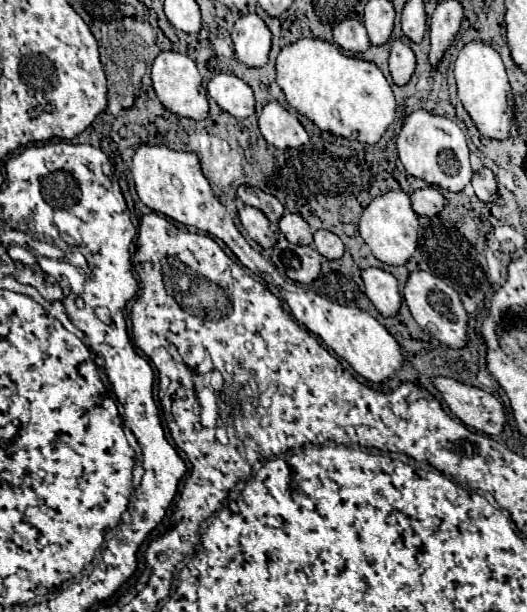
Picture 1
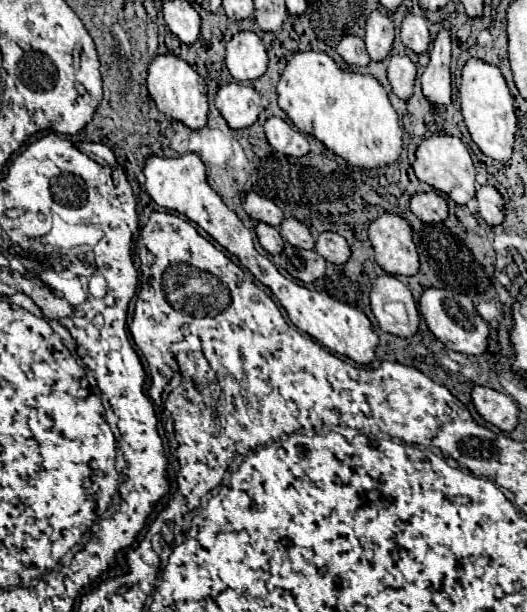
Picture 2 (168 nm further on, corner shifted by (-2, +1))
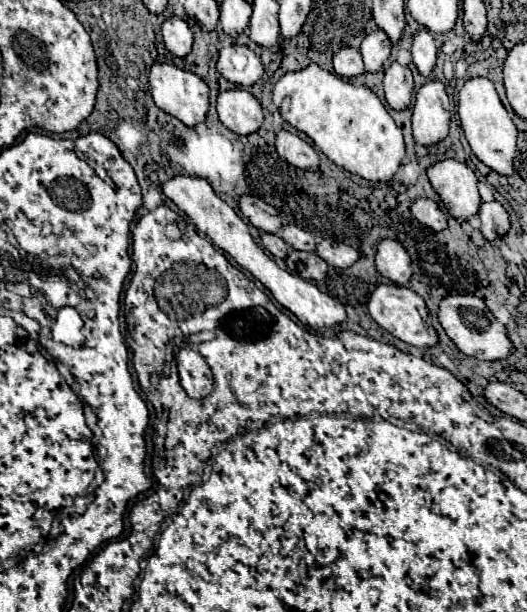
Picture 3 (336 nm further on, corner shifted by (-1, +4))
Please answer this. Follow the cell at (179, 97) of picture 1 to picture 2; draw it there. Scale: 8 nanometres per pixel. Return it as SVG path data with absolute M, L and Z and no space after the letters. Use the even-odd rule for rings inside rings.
M160 54L148 66L148 92L156 102L158 110L194 130L206 124L206 114L208 114L208 98L202 86L204 82L196 74L196 70L174 54Z

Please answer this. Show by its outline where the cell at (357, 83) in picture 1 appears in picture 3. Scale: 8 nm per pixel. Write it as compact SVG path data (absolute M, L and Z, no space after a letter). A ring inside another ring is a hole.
M319 65L285 73L275 83L273 103L281 117L293 129L305 133L317 145L317 149L327 155L327 159L365 181L391 181L405 157L403 133L379 97L371 89L351 85Z

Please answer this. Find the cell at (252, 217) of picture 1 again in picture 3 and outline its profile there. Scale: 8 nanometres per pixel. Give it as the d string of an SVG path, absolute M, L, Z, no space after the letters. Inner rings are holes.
M263 233L263 235L261 235L261 243L263 243L263 247L265 247L271 255L275 255L275 257L279 257L279 259L287 259L287 255L289 255L289 245L287 245L281 237L271 235L271 233Z

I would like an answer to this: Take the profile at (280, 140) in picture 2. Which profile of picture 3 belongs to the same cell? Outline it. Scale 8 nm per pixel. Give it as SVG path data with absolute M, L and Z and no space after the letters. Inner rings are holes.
M279 131L277 139L275 139L275 147L277 147L277 153L287 163L301 163L303 171L311 169L313 173L321 173L317 151L305 139L301 139L297 133Z

